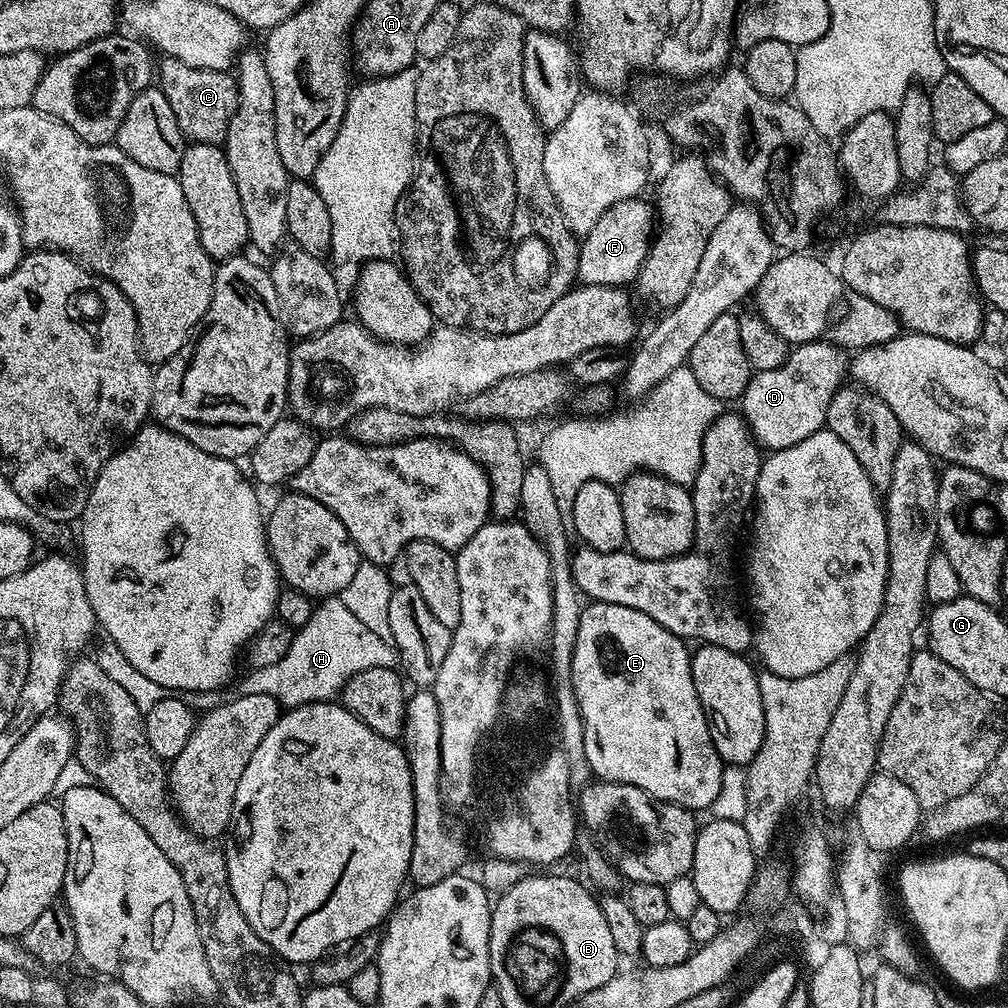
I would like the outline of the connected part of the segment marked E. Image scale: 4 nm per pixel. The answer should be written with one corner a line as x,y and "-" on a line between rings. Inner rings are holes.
589,603
578,622
571,686
581,710
585,758
593,777
638,786
656,800
670,800
689,810
708,810
718,796
725,765
716,753
708,729
708,713
700,705
687,646
681,637
654,622
654,618
630,606

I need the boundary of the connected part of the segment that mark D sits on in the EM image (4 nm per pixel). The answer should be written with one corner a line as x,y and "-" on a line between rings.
811,340
808,344
795,345
789,351
788,360
778,370
757,372
749,380
744,395
738,401
739,411
742,413
744,423
752,434
752,439
764,450
789,448
814,433
821,431
828,422
828,407
832,395
841,387
843,376
846,376
846,356
837,345
824,340

